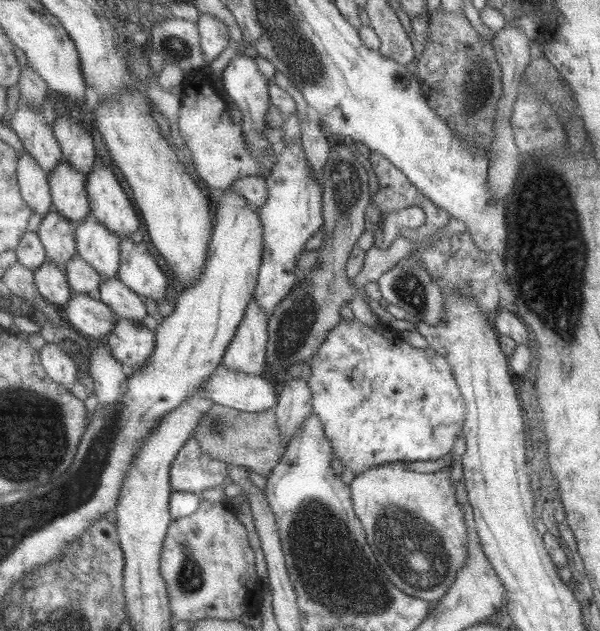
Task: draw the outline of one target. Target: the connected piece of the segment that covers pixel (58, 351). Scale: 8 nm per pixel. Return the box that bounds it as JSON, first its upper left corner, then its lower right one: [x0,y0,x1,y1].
[41,343,79,389]

